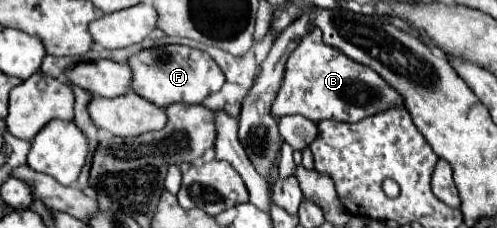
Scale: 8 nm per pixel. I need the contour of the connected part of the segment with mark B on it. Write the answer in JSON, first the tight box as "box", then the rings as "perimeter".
{"box":[272,29,402,123],"perimeter":[[[314,29],[312,33],[302,37],[300,45],[288,57],[284,81],[272,105],[272,115],[304,115],[314,123],[320,123],[324,119],[358,123],[364,117],[372,117],[376,113],[402,105],[402,95],[396,93],[376,71],[358,61],[352,61],[342,51],[326,45],[322,41],[320,29]]]}

